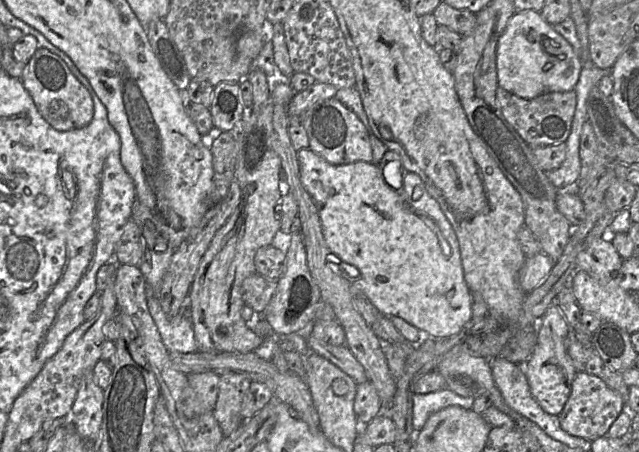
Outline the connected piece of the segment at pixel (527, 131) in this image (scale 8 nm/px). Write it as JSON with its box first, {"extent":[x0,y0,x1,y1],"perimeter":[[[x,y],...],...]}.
{"extent":[496,86,577,147],"perimeter":[[[498,86],[496,101],[505,120],[530,147],[545,147],[565,143],[571,133],[577,105],[577,96],[574,90],[550,92],[532,99],[523,99]]]}

